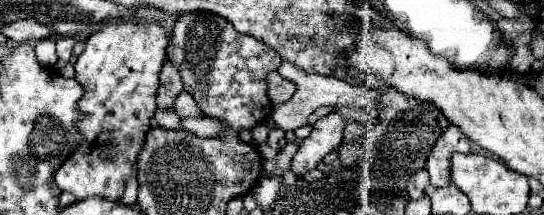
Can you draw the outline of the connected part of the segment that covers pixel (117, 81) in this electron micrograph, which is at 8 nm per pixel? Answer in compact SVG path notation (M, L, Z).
M144 19L138 23L130 23L130 21L108 23L100 31L92 33L86 39L86 47L74 65L76 81L80 81L80 85L84 87L84 95L78 105L78 109L82 113L86 113L86 119L80 121L80 131L84 135L84 143L56 171L54 181L60 187L60 191L68 191L76 199L92 197L92 195L100 195L106 199L122 197L124 183L134 171L132 163L136 161L136 155L144 145L146 131L150 129L148 127L150 119L156 111L154 95L158 89L158 73L160 73L164 61L168 59L166 57L168 45L170 45L170 33L156 19Z

